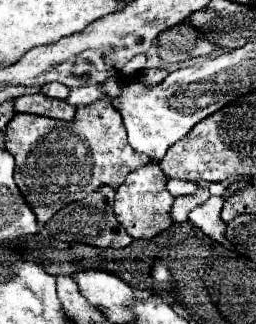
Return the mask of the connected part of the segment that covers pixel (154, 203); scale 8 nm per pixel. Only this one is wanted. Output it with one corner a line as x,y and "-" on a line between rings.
150,161
128,175
126,183
116,191
116,219
134,239
152,239
174,223
170,217
174,197
166,191
166,181
168,179
164,177
160,165

